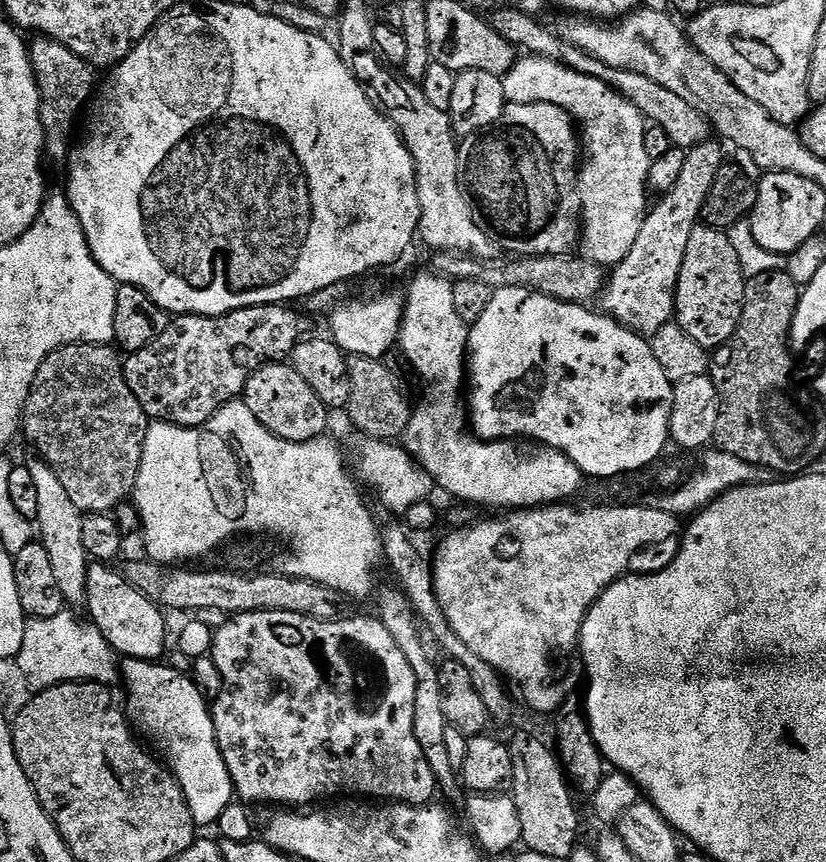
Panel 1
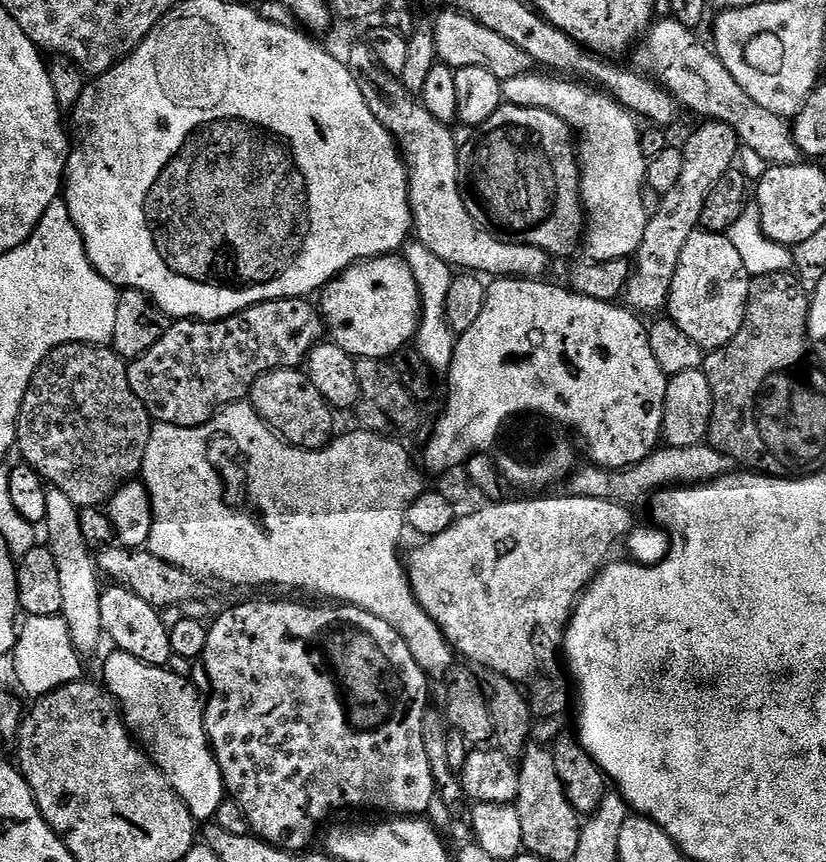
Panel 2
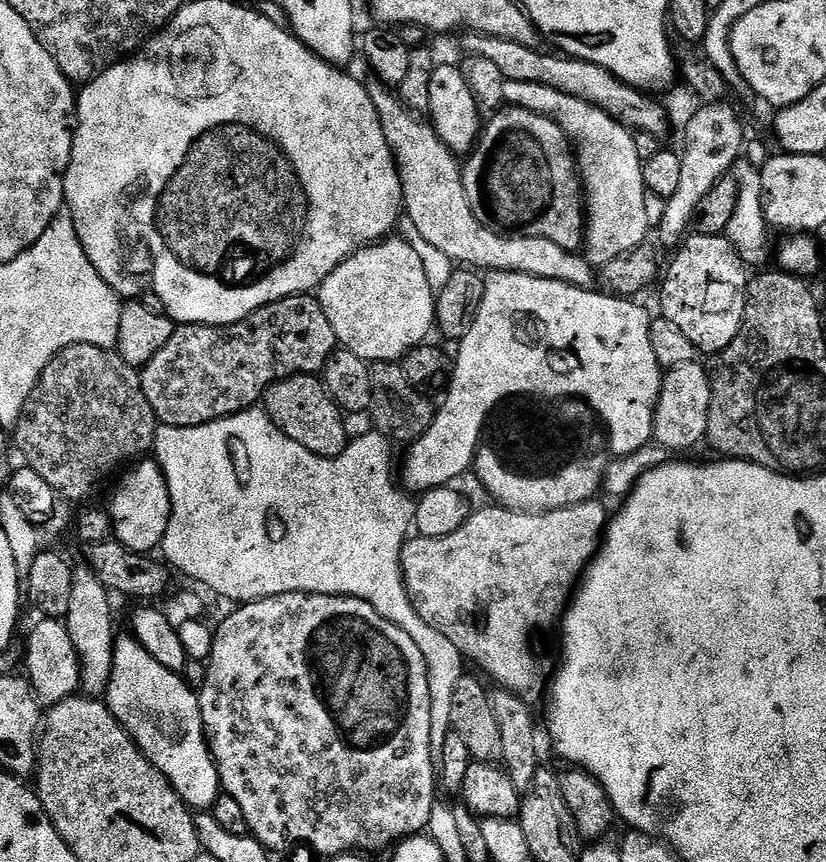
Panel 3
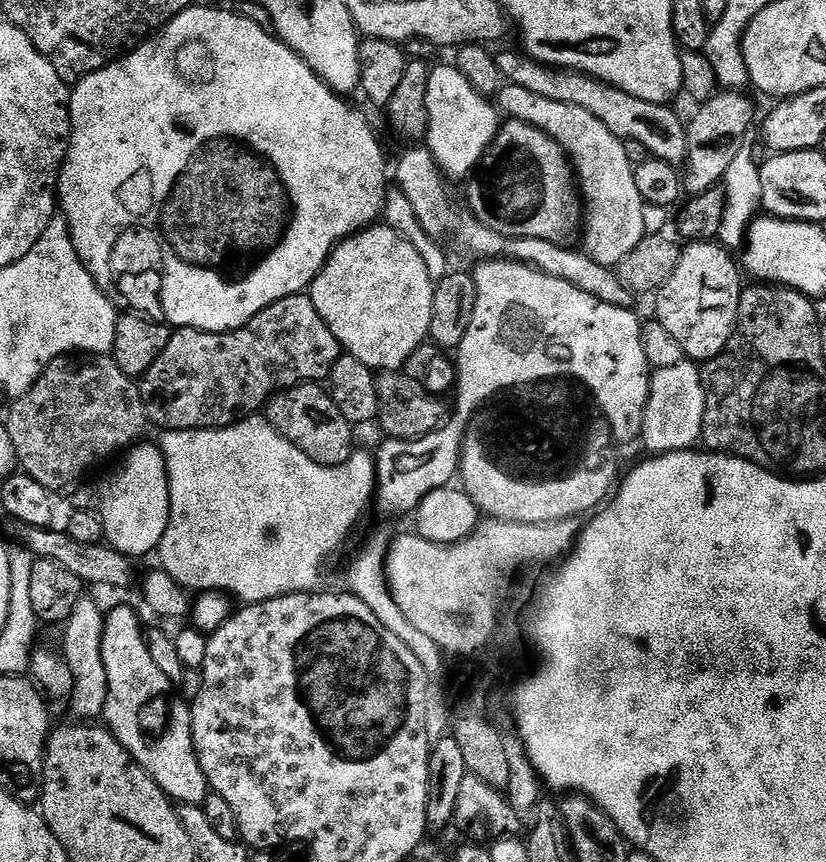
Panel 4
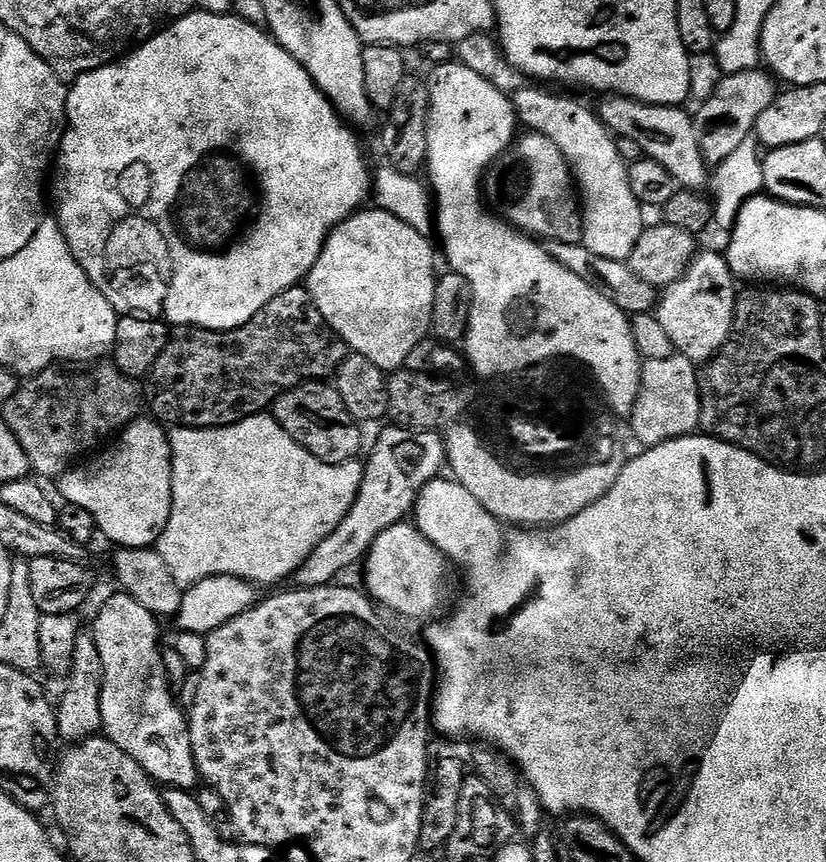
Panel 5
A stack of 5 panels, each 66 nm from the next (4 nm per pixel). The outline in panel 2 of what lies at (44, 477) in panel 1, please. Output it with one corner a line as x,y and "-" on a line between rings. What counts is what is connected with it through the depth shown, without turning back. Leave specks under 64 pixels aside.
49,487
46,492
46,519
44,528
48,534
48,547
53,552
60,578
62,595
61,616
70,630
71,641
76,651
87,656
92,653
104,638
100,600
102,580
96,567
95,557
83,541
82,530
79,527
79,509
62,494
62,490

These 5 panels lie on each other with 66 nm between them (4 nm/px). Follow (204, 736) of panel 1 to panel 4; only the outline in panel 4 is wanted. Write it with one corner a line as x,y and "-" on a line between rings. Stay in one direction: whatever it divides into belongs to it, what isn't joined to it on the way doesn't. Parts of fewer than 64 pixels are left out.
118,606
107,611
101,656
107,676
102,718
108,730
173,801
203,805
210,789
192,745
191,711
178,700
170,708
168,700
173,681
157,665
151,647
149,650
144,642
140,622
130,607

